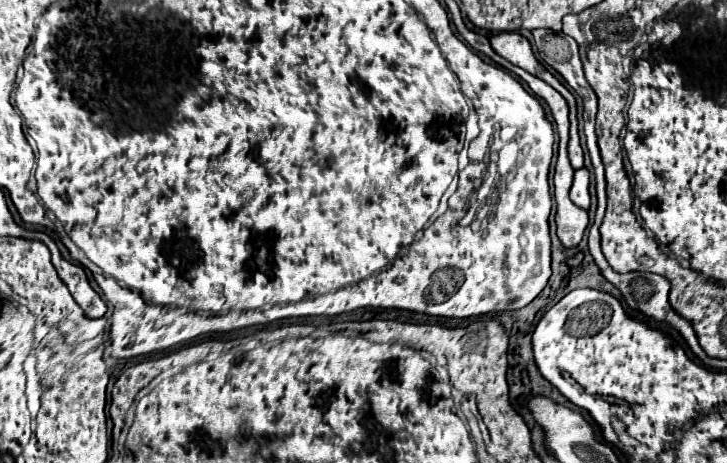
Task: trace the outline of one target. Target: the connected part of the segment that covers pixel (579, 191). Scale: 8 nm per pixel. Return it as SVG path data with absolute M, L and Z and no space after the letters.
M587 168L575 170L575 178L571 186L571 200L583 210L589 208L589 172Z

